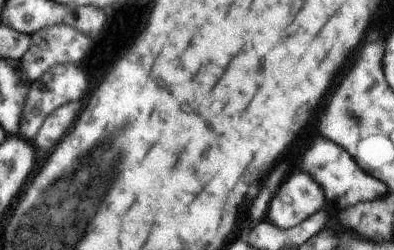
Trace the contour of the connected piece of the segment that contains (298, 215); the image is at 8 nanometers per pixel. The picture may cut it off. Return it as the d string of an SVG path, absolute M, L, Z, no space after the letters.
M294 174L280 184L267 208L266 218L274 226L286 230L298 226L319 210L328 210L324 202L326 198L320 184L314 184L306 174Z

